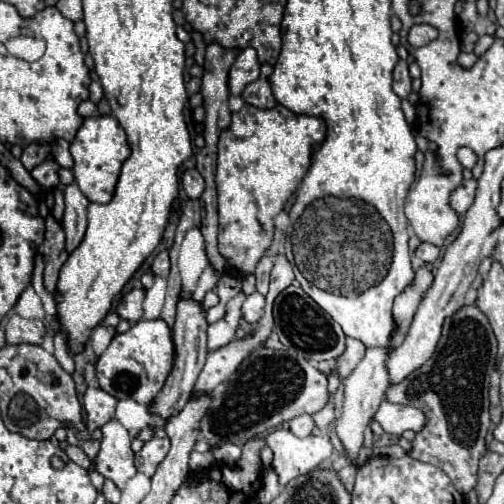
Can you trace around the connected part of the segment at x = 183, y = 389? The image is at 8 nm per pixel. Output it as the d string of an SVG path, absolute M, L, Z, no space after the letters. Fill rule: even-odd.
M181 295L177 303L177 321L173 325L173 343L175 343L175 367L163 387L163 391L155 397L155 401L149 405L149 413L159 415L163 423L171 419L171 415L177 415L185 403L191 397L191 387L195 385L203 363L207 359L207 313L203 305L191 297Z

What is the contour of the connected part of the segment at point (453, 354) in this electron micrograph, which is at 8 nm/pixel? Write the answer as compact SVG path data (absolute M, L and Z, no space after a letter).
M463 307L443 325L441 341L433 357L399 385L387 389L389 403L401 403L421 409L429 423L417 433L411 457L441 467L463 495L477 483L477 463L489 451L485 437L489 433L489 387L495 367L497 341L487 317L475 307Z

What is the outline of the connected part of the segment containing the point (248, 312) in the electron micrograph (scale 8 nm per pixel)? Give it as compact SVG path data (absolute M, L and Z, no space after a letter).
M251 293L243 303L245 321L257 323L263 317L263 307L265 307L265 297L261 293Z

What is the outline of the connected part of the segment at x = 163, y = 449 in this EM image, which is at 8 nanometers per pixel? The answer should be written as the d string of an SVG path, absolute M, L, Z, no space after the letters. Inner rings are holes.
M159 429L151 441L143 445L143 449L135 455L135 467L139 473L151 477L155 475L155 467L167 457L167 451L171 447L171 441L167 439L167 433Z

